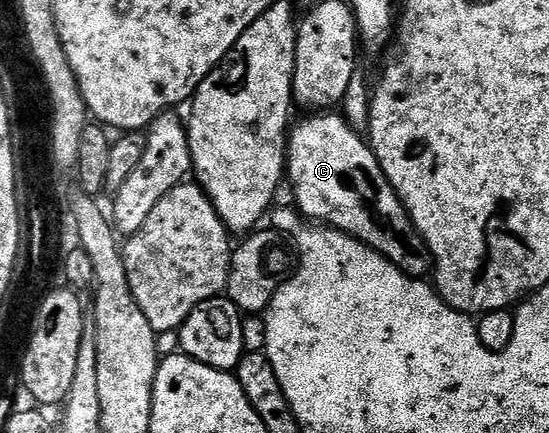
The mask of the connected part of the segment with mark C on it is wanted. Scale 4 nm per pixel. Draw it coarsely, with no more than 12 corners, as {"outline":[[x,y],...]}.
{"outline":[[339,112],[290,127],[304,219],[401,272],[433,270],[370,145]]}

